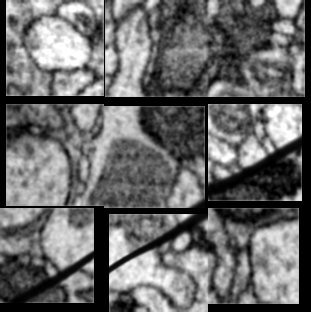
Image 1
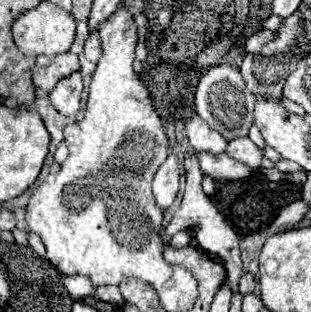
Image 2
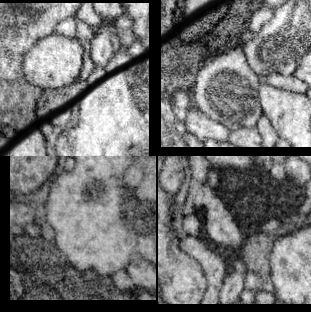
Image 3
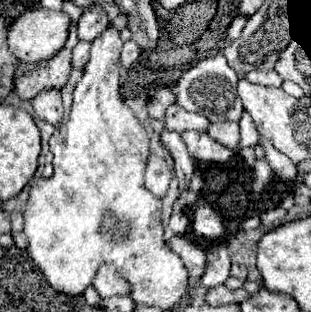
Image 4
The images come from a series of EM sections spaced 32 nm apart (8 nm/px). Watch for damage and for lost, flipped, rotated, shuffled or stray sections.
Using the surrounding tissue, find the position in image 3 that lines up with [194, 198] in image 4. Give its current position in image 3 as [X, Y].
[207, 197]

